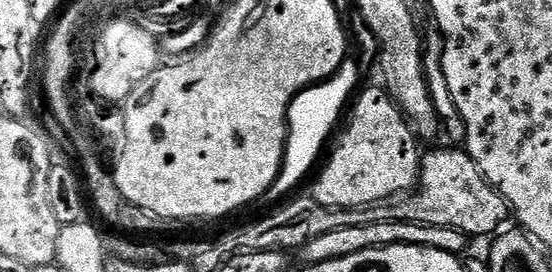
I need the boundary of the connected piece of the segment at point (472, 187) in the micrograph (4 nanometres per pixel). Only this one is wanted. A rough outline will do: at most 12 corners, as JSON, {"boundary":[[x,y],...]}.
{"boundary":[[462,147],[439,148],[396,221],[490,237],[505,198]]}

